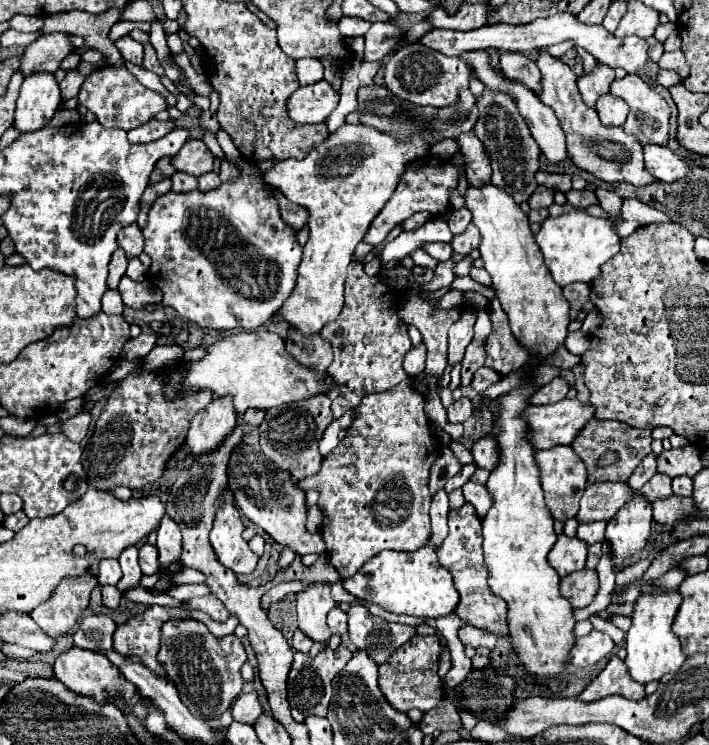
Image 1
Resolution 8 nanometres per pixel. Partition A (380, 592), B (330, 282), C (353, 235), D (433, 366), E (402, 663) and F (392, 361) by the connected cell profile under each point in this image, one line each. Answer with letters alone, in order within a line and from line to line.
A
B C
D
E
F

